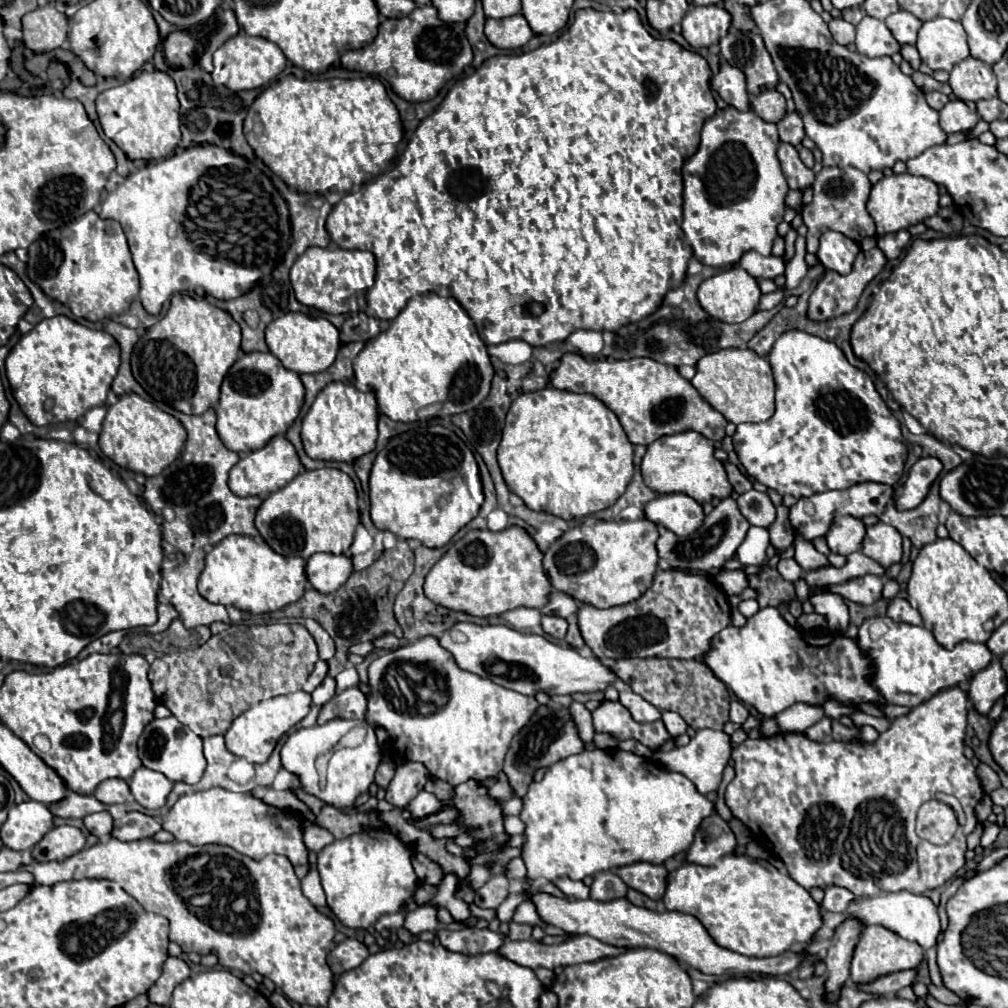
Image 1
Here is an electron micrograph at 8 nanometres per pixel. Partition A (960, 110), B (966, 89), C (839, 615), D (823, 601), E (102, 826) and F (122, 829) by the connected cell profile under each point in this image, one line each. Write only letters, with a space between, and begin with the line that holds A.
A
B
C D
E
F

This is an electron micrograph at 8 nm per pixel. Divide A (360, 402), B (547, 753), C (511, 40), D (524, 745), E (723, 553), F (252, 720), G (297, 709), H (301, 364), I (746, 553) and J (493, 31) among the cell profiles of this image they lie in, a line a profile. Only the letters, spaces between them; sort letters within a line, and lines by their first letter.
A
B D
C J
E
F G
H
I

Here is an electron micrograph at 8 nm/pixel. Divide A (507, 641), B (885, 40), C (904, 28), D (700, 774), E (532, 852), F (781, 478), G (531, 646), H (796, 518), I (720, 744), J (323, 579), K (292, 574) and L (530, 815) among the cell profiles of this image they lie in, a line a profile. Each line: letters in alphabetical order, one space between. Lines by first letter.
A G
B
C
D I
E L
F
H
J
K

